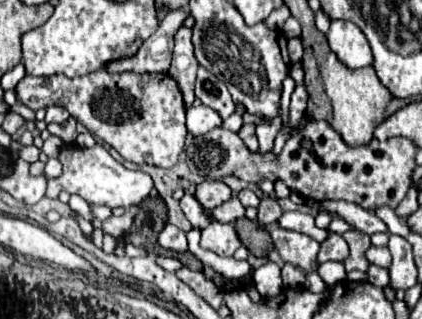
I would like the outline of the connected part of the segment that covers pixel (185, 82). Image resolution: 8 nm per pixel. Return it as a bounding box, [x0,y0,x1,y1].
[169,27,197,107]

